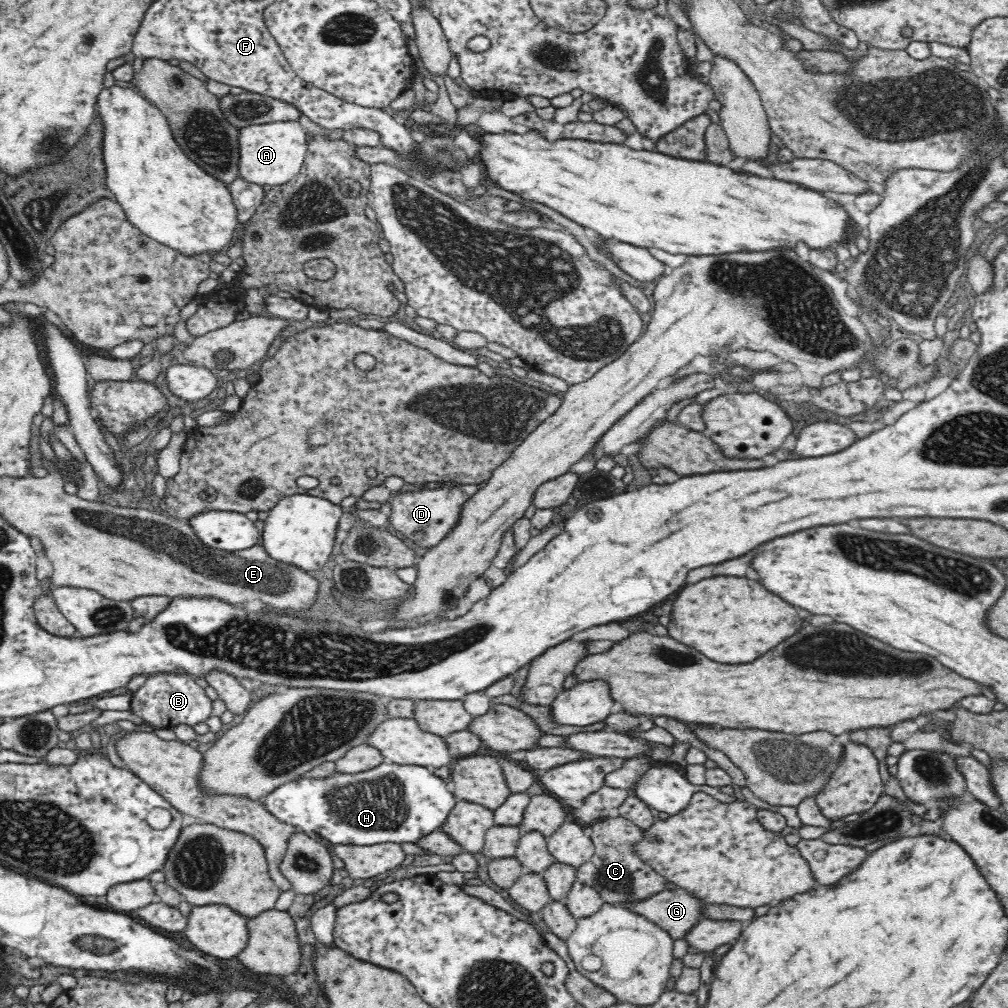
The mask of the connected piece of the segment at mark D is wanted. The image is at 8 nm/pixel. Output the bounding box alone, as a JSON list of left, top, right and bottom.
[389,484,472,550]

